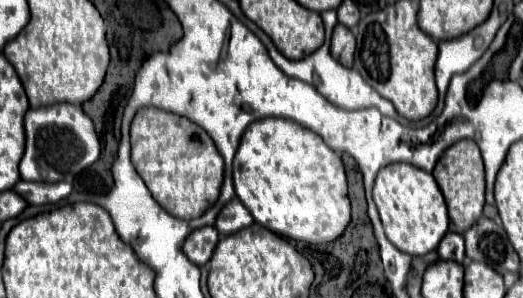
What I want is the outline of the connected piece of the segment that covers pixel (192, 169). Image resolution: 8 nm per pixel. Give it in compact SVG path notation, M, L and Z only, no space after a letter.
M142 108L130 124L132 164L154 200L172 216L200 218L216 200L224 176L224 160L212 138L184 116L158 108Z

